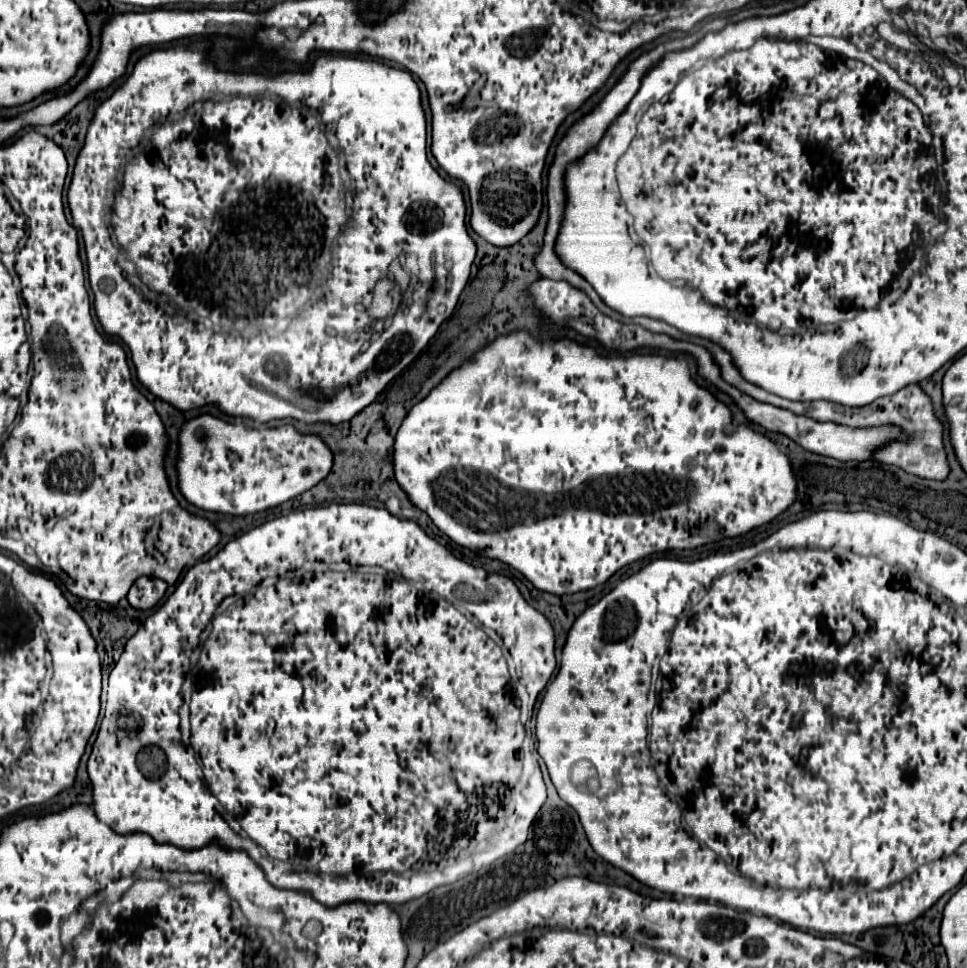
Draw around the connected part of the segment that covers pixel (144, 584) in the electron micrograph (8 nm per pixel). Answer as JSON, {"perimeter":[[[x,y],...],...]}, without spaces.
{"perimeter":[[[139,577],[135,579],[135,583],[131,585],[129,593],[127,593],[127,601],[131,603],[131,607],[135,609],[151,609],[153,605],[157,605],[163,595],[167,591],[167,583],[163,579],[157,577]]]}

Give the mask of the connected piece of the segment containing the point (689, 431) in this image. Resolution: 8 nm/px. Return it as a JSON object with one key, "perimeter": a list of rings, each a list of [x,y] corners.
{"perimeter":[[[517,331],[517,333],[509,333],[509,335],[501,335],[497,341],[493,341],[491,345],[487,345],[483,351],[479,351],[471,361],[463,363],[461,369],[455,369],[449,377],[445,377],[421,403],[417,403],[405,417],[405,421],[401,423],[397,435],[395,435],[395,455],[393,455],[393,461],[395,461],[395,479],[399,481],[399,485],[405,489],[405,493],[409,495],[409,499],[419,507],[423,509],[431,519],[433,523],[445,533],[449,535],[457,545],[461,547],[467,547],[471,551],[479,551],[481,555],[485,557],[491,557],[491,559],[499,559],[507,565],[511,565],[513,569],[517,569],[519,573],[523,573],[537,589],[541,591],[549,591],[549,593],[555,593],[555,595],[565,595],[565,593],[577,593],[577,591],[583,591],[583,589],[591,589],[591,587],[597,587],[601,583],[605,583],[615,571],[619,571],[621,567],[637,561],[637,559],[643,559],[651,553],[657,553],[657,551],[665,551],[665,549],[693,549],[693,547],[699,547],[703,543],[707,543],[707,535],[709,531],[705,529],[709,521],[717,523],[719,525],[719,535],[741,535],[753,527],[759,527],[763,523],[769,523],[773,517],[777,517],[781,511],[785,511],[793,501],[795,501],[795,477],[793,477],[793,469],[791,469],[791,463],[787,459],[785,453],[781,453],[777,449],[777,445],[773,441],[769,441],[767,437],[763,437],[761,433],[757,433],[755,429],[751,427],[733,427],[731,423],[731,411],[727,409],[725,403],[717,401],[707,389],[699,387],[691,373],[689,373],[689,367],[685,361],[681,359],[671,359],[671,357],[655,357],[655,355],[629,355],[629,357],[603,357],[599,353],[595,353],[595,349],[591,347],[585,347],[585,345],[579,345],[575,341],[549,341],[549,343],[539,343],[537,339],[533,339],[529,333],[525,331]]]}

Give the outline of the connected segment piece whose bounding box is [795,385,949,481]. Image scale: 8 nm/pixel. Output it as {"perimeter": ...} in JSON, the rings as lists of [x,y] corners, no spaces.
{"perimeter":[[[909,385],[903,391],[897,391],[897,395],[881,397],[865,407],[845,407],[831,401],[813,401],[813,403],[795,403],[797,407],[805,407],[803,415],[809,415],[817,421],[831,421],[837,425],[847,427],[883,427],[883,425],[895,425],[903,431],[905,441],[889,441],[885,447],[873,451],[873,457],[883,463],[893,463],[905,469],[911,475],[923,477],[923,479],[945,479],[949,473],[949,465],[943,451],[943,425],[935,419],[931,399],[919,389],[919,385]]]}

